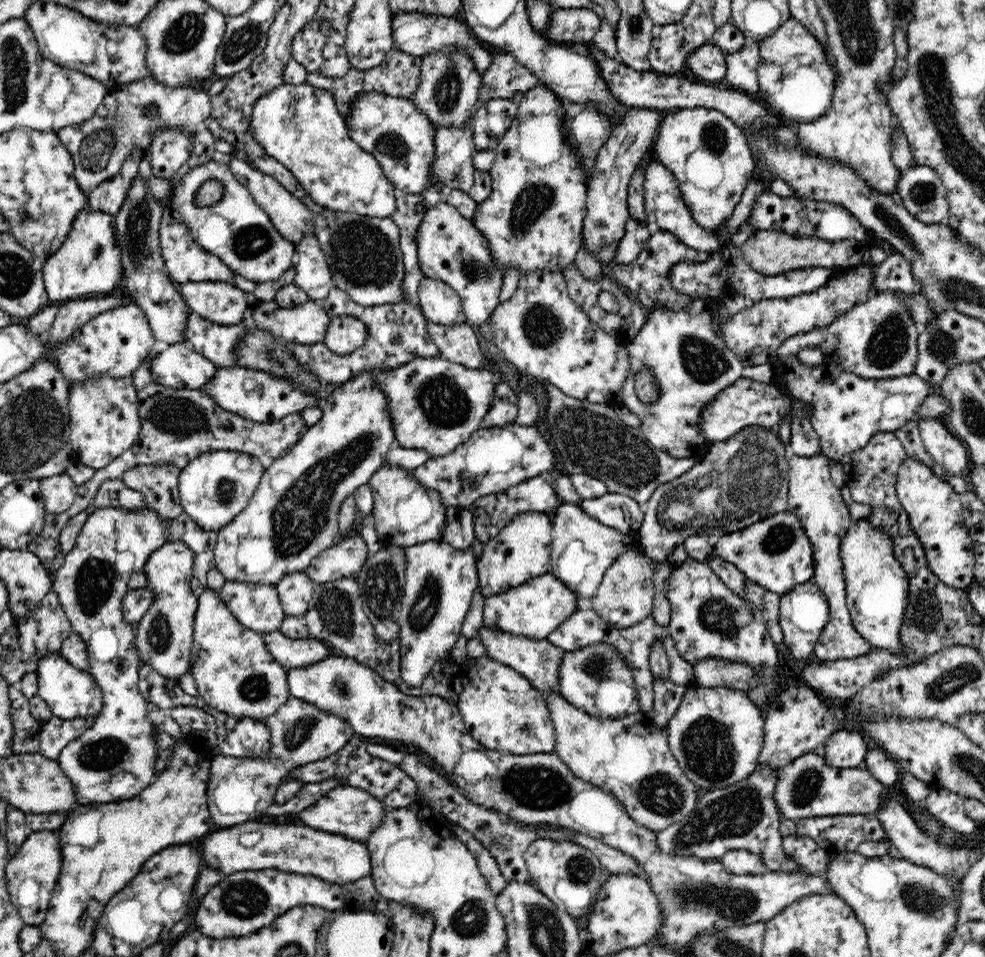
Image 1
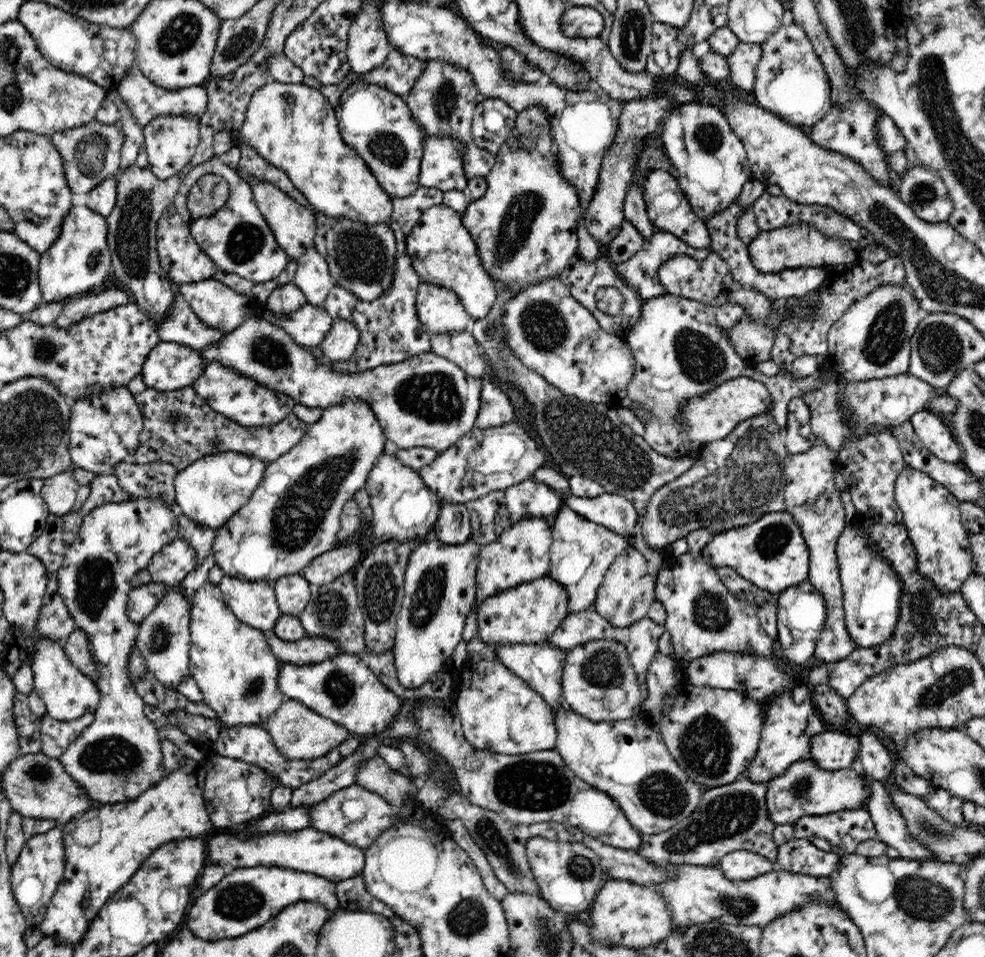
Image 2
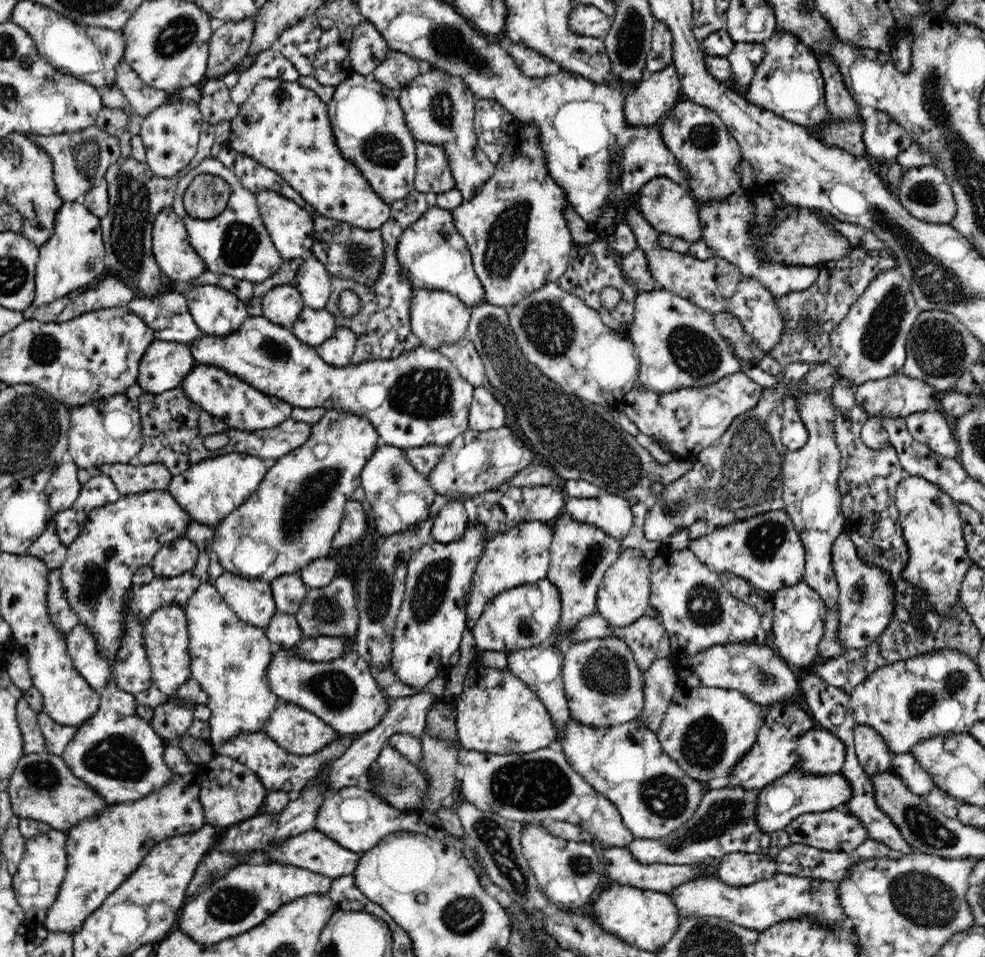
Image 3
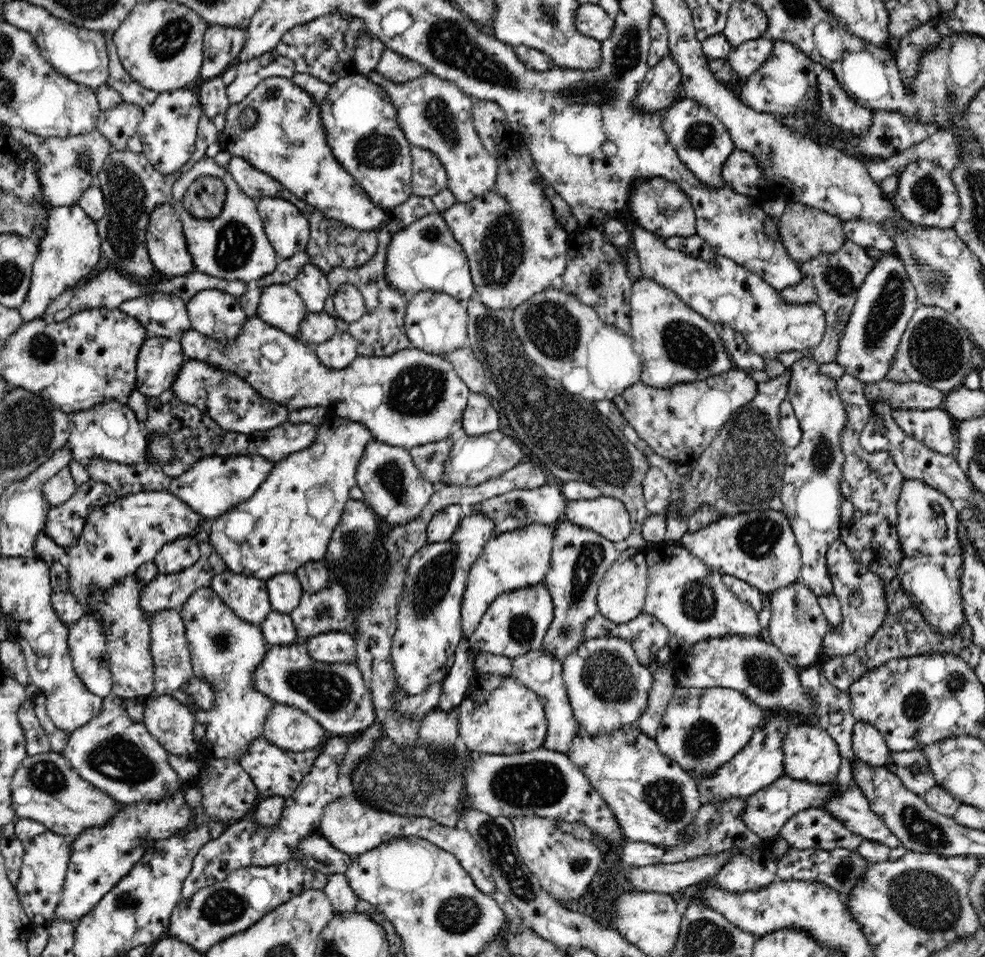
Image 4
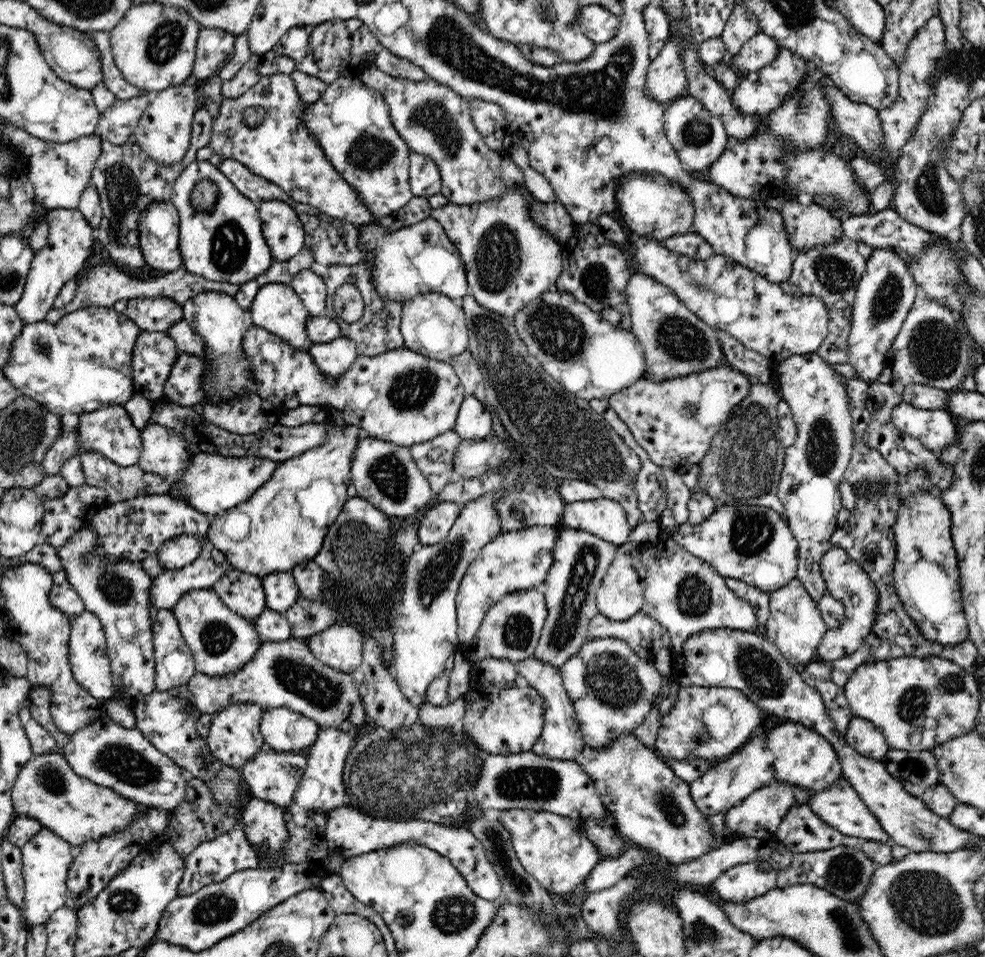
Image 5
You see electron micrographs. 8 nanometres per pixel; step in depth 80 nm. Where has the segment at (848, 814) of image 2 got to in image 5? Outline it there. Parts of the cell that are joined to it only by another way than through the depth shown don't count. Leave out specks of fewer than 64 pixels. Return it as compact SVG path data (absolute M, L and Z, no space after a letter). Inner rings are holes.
M792 804L786 810L775 837L793 854L829 850L840 845L858 847L863 841L828 826L806 804Z

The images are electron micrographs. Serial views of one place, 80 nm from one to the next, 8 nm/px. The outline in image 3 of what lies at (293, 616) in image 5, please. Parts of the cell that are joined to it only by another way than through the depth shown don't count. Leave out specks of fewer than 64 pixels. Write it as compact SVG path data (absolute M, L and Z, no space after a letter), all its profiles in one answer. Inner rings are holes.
M338 576L322 589L308 589L304 603L294 616L304 639L320 636L342 636L353 641L357 634L359 613L352 582L344 576Z

